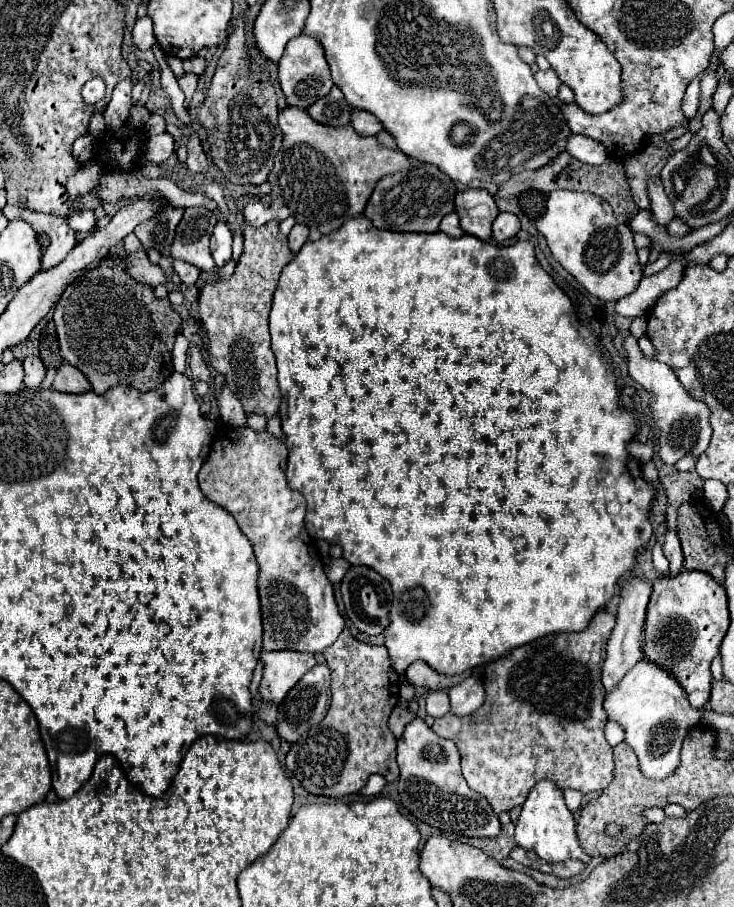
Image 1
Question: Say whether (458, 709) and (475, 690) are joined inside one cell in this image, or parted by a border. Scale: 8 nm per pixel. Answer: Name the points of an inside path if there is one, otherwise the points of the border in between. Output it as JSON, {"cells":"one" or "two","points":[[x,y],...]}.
{"cells":"one","points":[[466,705]]}

